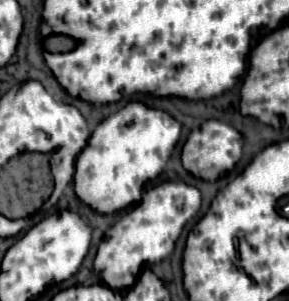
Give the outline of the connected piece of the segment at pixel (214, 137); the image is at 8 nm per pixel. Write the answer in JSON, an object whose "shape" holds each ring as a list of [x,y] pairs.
{"shape":[[[207,120],[199,128],[195,128],[181,150],[183,168],[191,176],[207,180],[207,182],[213,182],[221,178],[225,172],[229,172],[239,158],[241,158],[241,134],[229,124],[223,124],[219,120]]]}

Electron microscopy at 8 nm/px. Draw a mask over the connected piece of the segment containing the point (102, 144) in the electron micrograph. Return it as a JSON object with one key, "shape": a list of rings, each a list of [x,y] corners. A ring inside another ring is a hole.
{"shape":[[[129,102],[125,108],[105,118],[81,150],[73,176],[75,196],[97,214],[125,210],[141,200],[143,186],[161,174],[179,136],[181,124],[167,112],[145,108],[139,102]]]}

